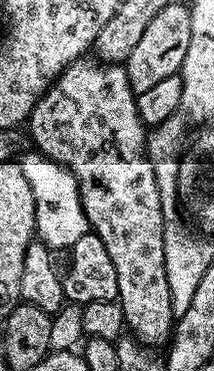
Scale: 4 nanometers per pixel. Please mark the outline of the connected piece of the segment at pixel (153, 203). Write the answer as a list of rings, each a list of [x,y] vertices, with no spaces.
[[[99,59],[74,61],[46,89],[26,121],[35,151],[43,157],[63,164],[76,178],[84,216],[91,231],[100,236],[117,271],[119,306],[124,312],[127,331],[137,336],[144,346],[167,345],[172,338],[174,313],[170,282],[164,265],[164,225],[166,217],[160,201],[156,167],[148,156],[146,125],[140,116],[138,93],[124,64],[110,64]]]

